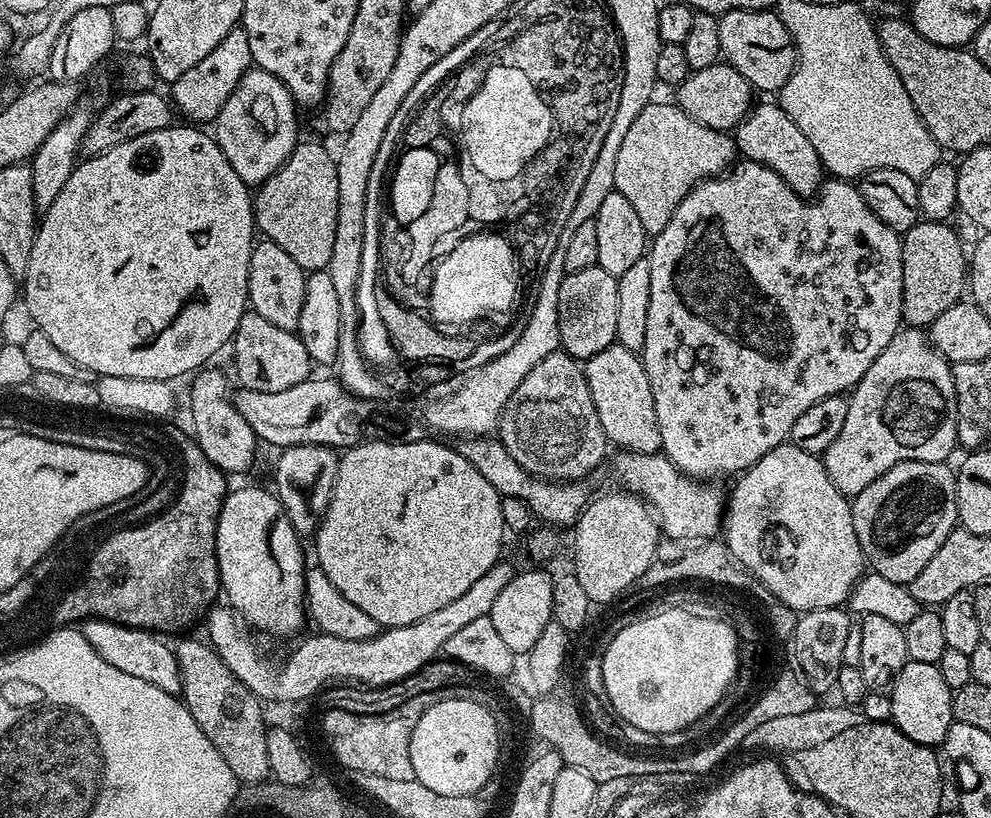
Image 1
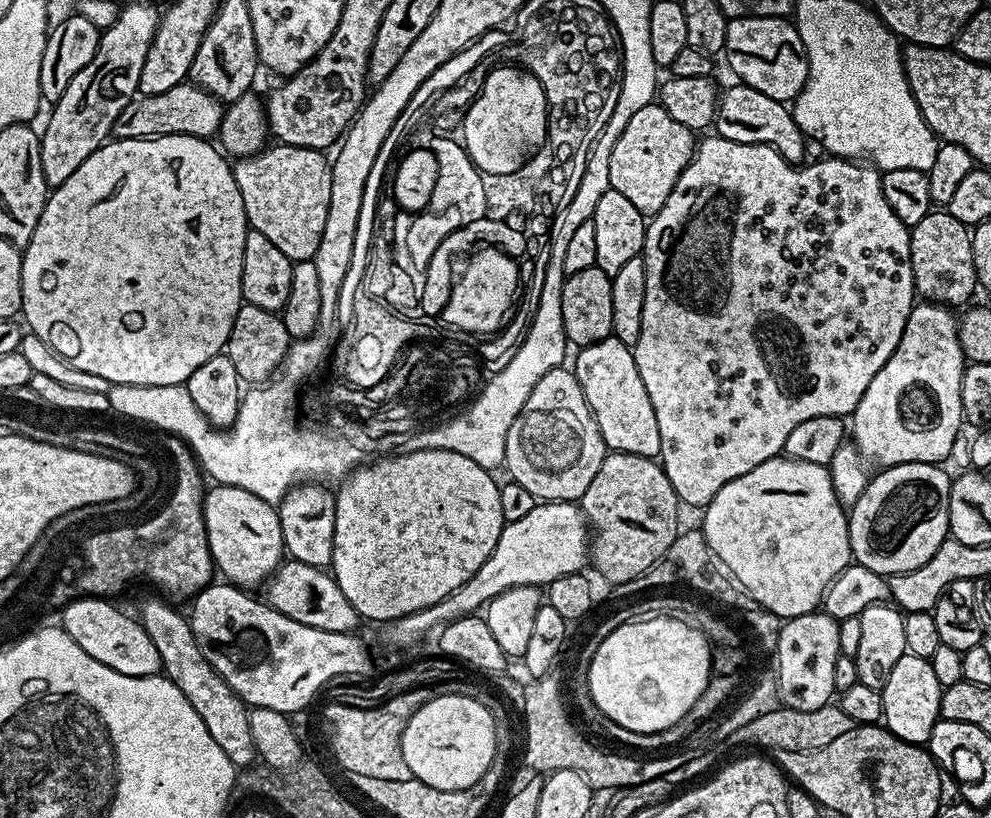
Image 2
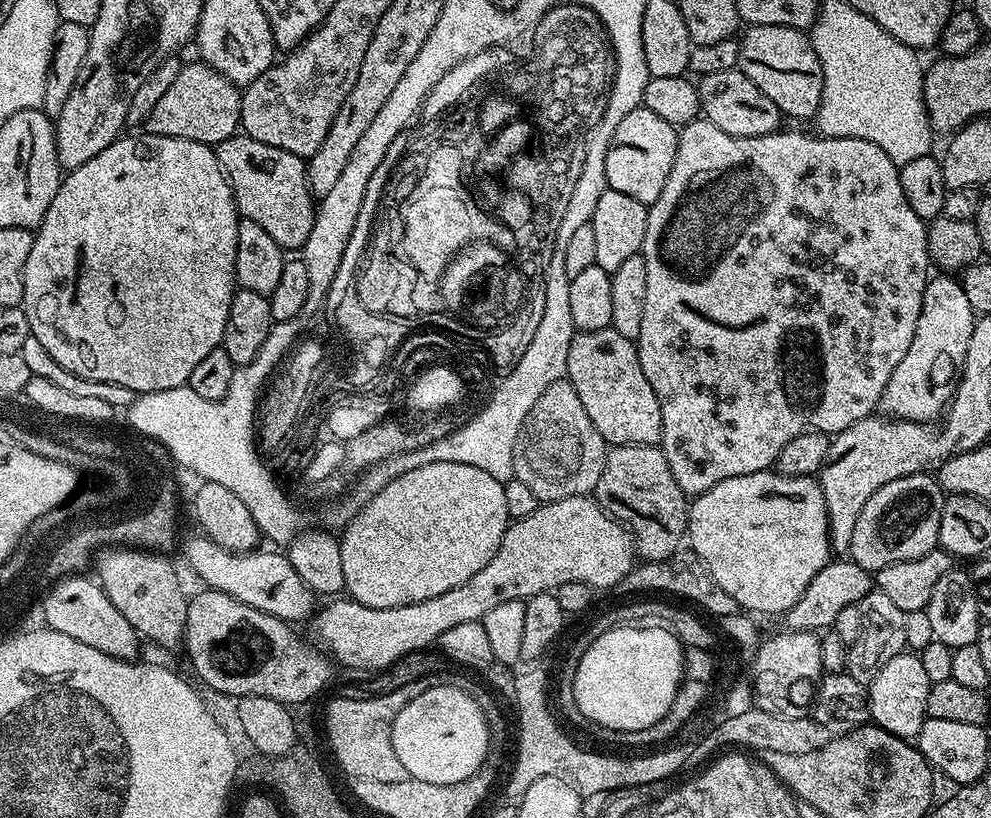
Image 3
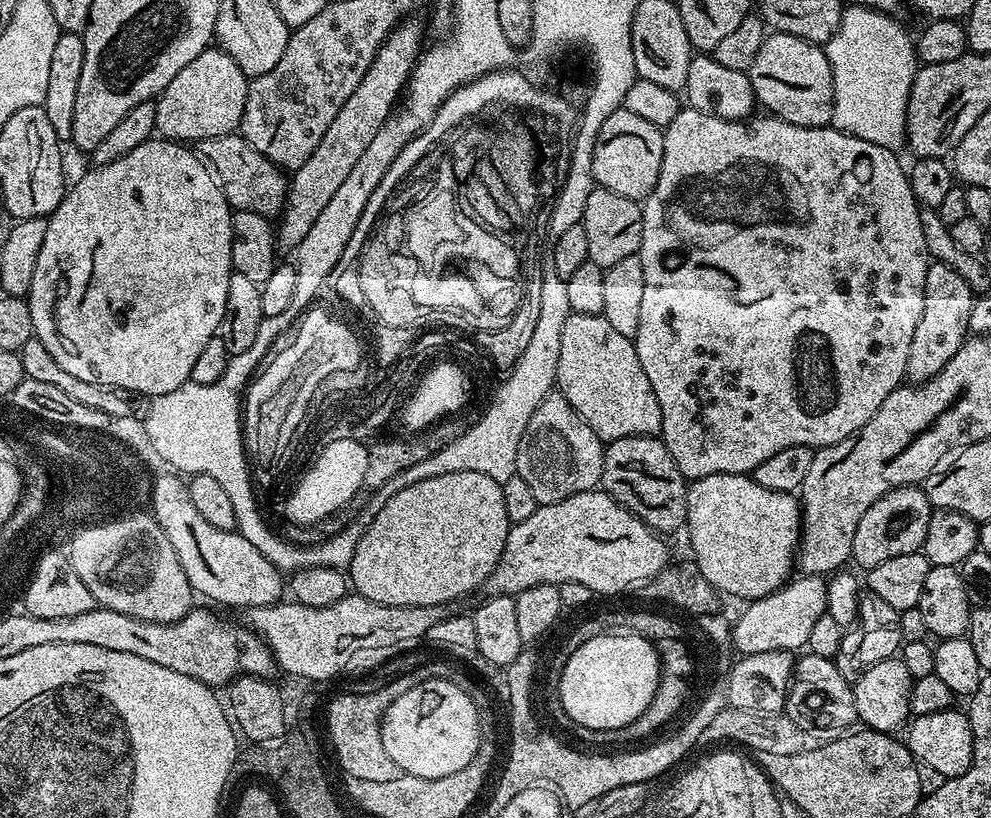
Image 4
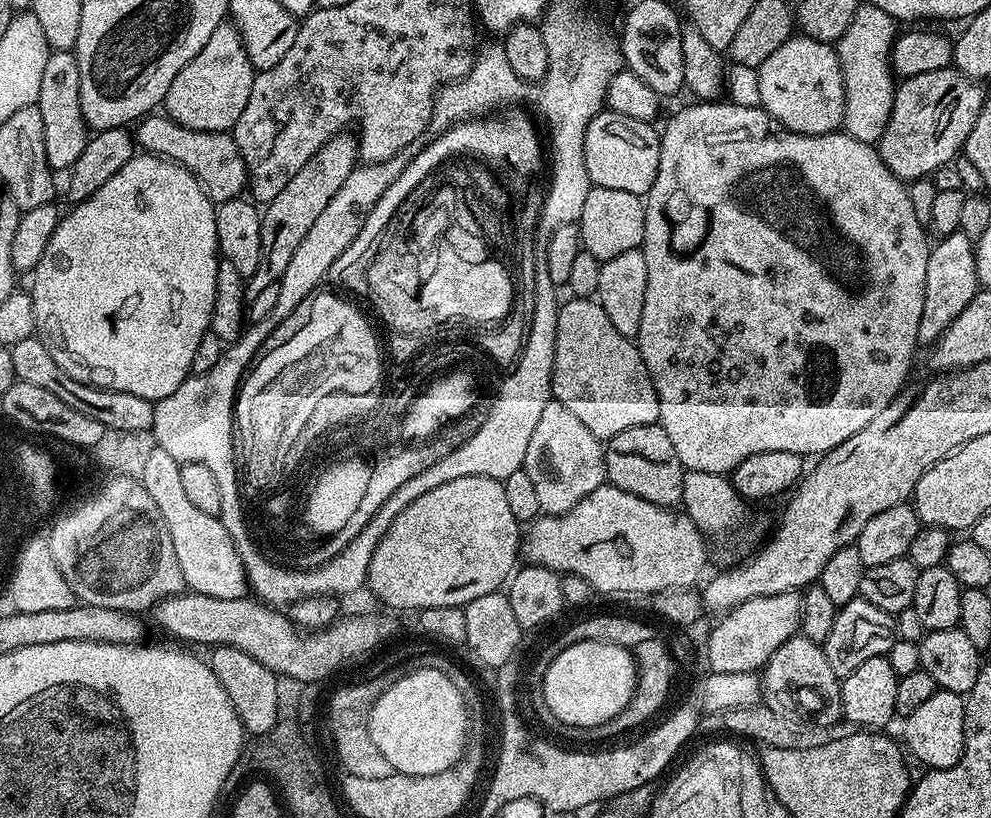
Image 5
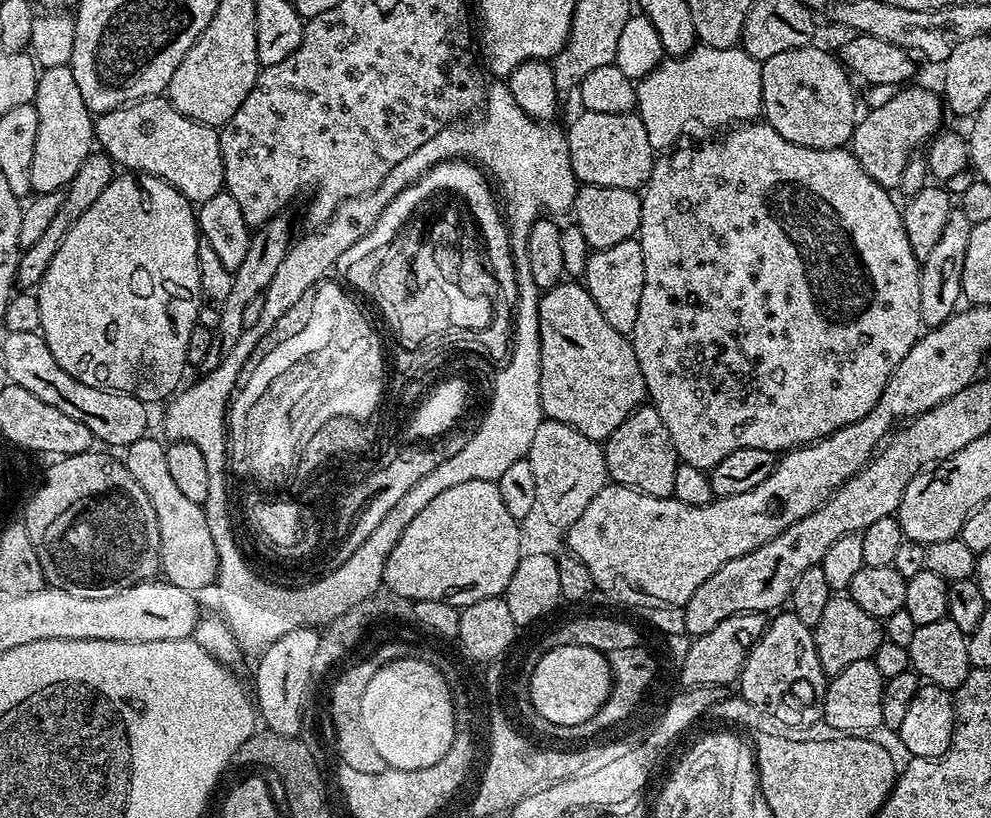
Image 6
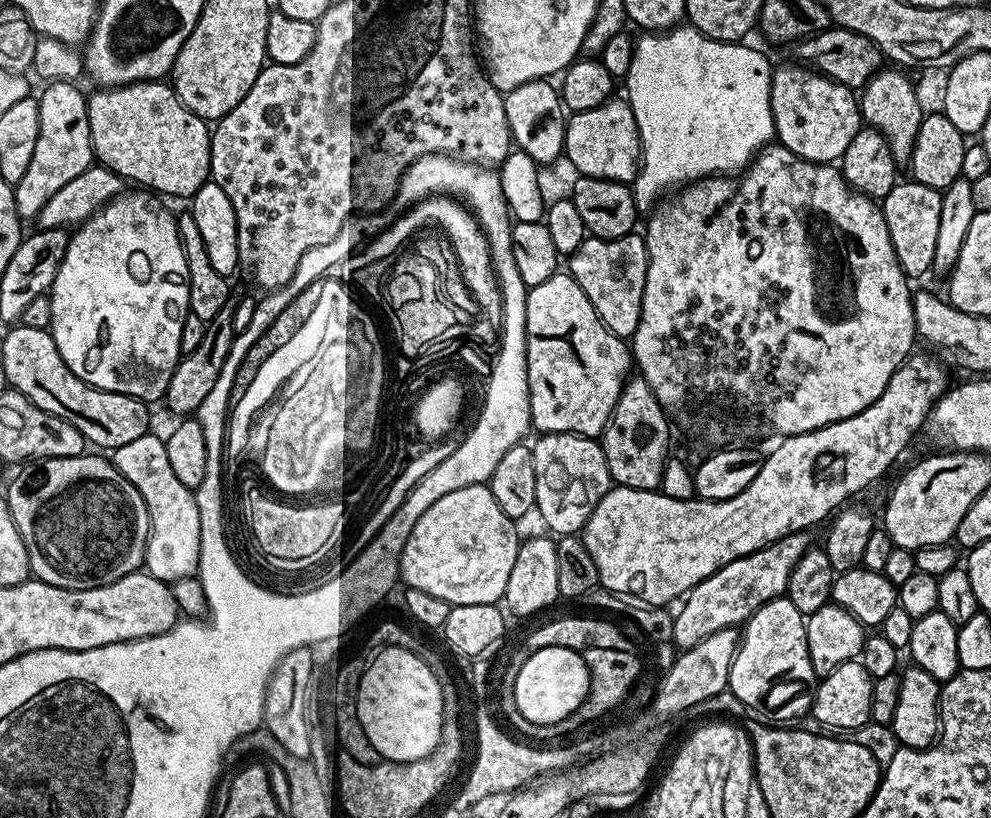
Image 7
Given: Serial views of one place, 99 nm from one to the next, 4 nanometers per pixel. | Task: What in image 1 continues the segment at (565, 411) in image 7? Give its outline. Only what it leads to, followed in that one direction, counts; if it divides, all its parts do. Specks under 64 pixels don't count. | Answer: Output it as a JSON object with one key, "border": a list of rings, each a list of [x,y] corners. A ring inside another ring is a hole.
{"border":[[[614,343],[583,361],[582,367],[590,386],[590,398],[594,398],[594,410],[598,410],[598,422],[602,422],[609,445],[638,454],[660,452],[662,434],[658,434],[658,414],[654,414],[654,394],[650,394],[650,378],[646,378],[643,359]]]}

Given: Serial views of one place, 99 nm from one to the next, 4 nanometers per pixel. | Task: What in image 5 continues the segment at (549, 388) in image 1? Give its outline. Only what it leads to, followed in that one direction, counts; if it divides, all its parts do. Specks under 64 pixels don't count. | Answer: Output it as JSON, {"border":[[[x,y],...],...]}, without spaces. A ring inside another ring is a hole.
{"border":[[[555,398],[549,400],[534,426],[530,446],[526,446],[522,469],[530,474],[543,515],[566,514],[578,506],[586,494],[598,490],[598,486],[605,483],[604,449],[602,441],[590,434],[589,428],[571,410],[566,410],[566,406],[562,406],[562,402]]]}

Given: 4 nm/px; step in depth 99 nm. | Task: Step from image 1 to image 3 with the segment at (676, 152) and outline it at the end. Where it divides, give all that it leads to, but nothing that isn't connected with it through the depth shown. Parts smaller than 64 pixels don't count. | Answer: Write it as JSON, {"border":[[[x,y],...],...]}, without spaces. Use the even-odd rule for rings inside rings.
{"border":[[[643,106],[630,110],[630,114],[618,122],[618,130],[614,130],[614,138],[608,148],[606,182],[610,188],[618,190],[618,194],[630,194],[630,198],[638,198],[638,202],[650,206],[658,194],[662,194],[662,186],[666,186],[677,150],[677,125],[662,122],[658,114]]]}

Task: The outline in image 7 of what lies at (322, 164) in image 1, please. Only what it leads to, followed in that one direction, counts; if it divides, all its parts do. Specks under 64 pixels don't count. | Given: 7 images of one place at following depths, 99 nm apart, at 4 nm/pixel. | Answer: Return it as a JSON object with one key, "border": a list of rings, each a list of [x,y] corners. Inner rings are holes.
{"border":[[[140,80],[120,88],[100,88],[88,96],[88,121],[92,139],[92,155],[103,167],[117,172],[125,181],[151,190],[161,197],[190,198],[201,186],[209,183],[212,167],[212,128],[209,121],[198,118],[176,96],[171,83],[160,80]]]}

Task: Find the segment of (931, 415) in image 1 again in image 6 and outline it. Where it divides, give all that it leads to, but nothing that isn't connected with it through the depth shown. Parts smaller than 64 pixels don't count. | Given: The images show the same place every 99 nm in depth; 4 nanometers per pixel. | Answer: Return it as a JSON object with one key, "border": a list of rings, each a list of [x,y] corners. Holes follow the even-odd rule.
{"border":[[[953,207],[950,218],[946,218],[946,230],[942,238],[920,265],[920,285],[918,286],[918,306],[920,323],[925,329],[937,328],[946,322],[961,307],[964,291],[962,290],[962,266],[966,262],[966,246],[970,246],[970,230],[973,224],[959,207]]]}

